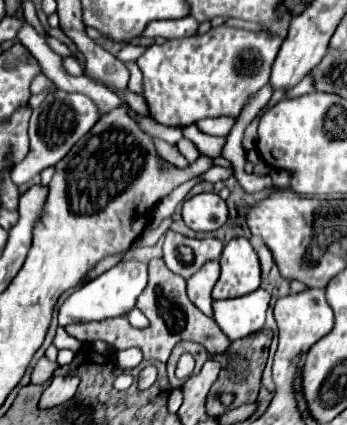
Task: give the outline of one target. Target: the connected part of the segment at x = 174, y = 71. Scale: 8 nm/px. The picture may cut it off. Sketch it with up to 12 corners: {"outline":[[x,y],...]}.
{"outline":[[211,28],[137,58],[149,116],[239,116],[281,40]]}

